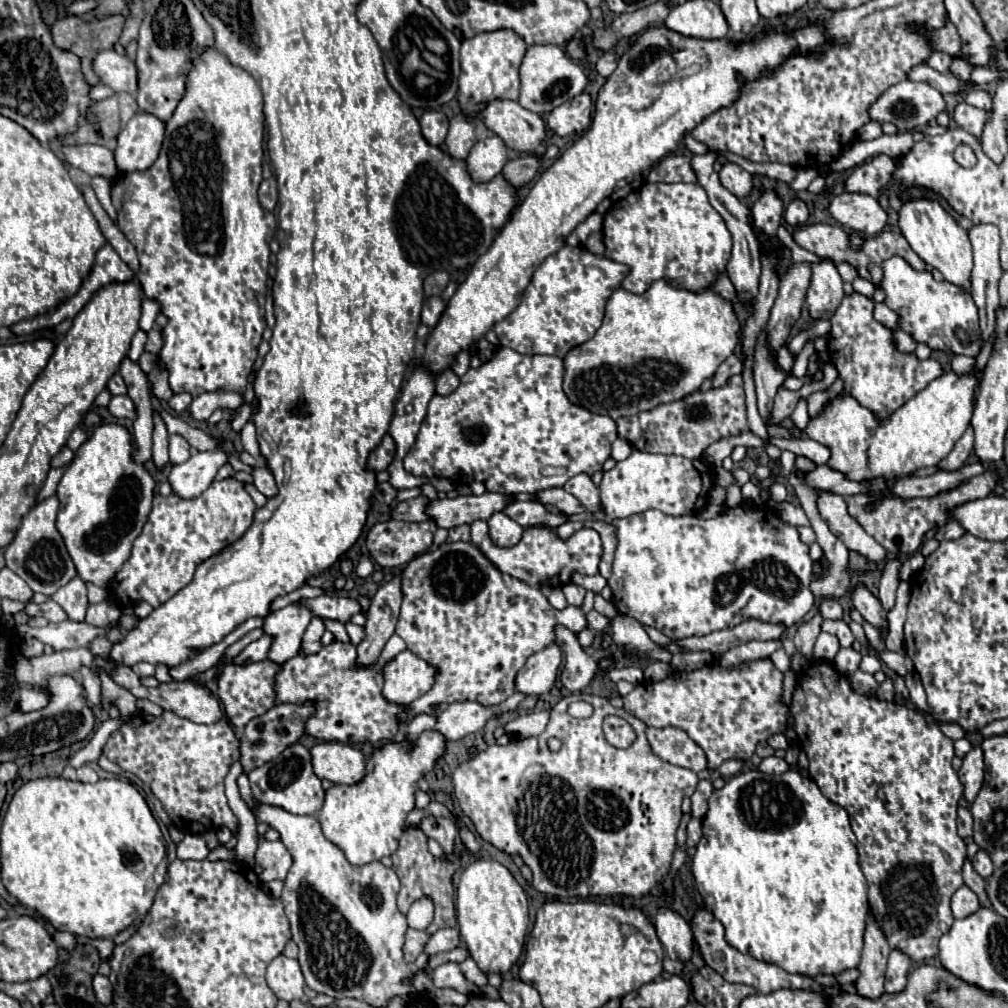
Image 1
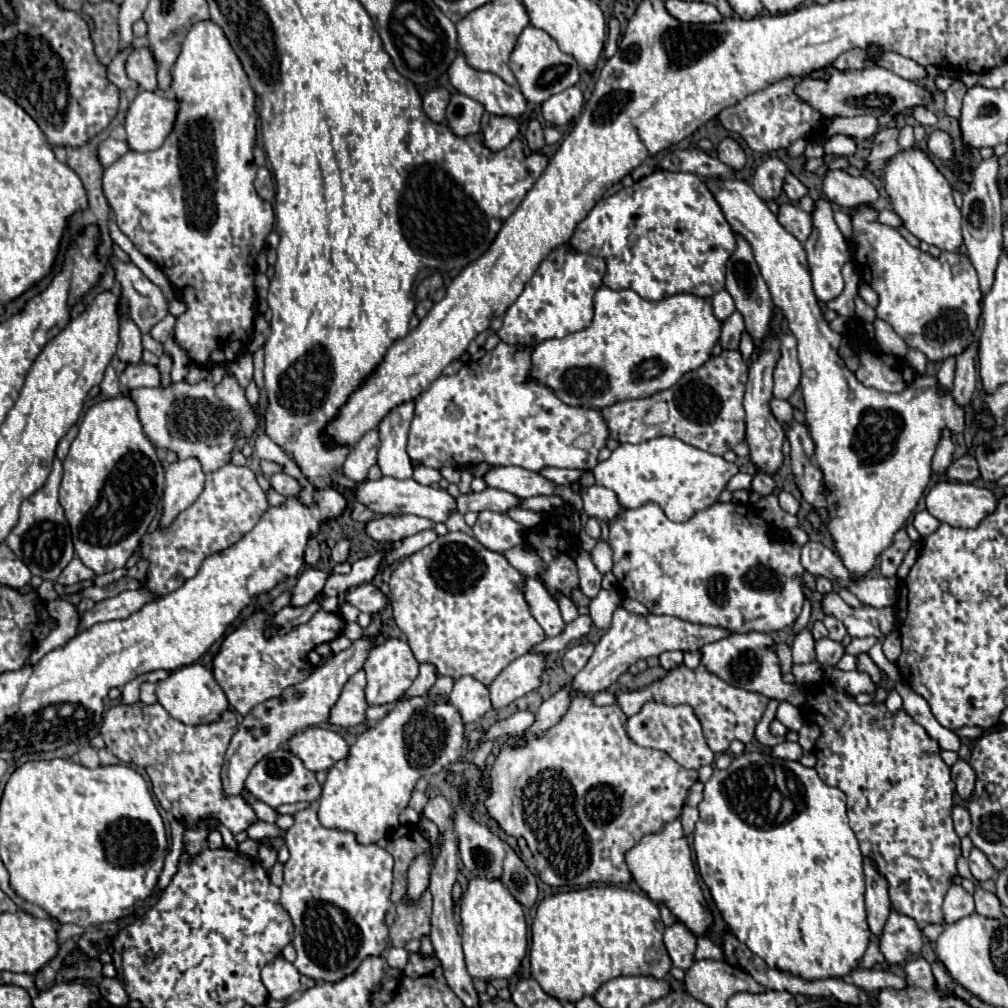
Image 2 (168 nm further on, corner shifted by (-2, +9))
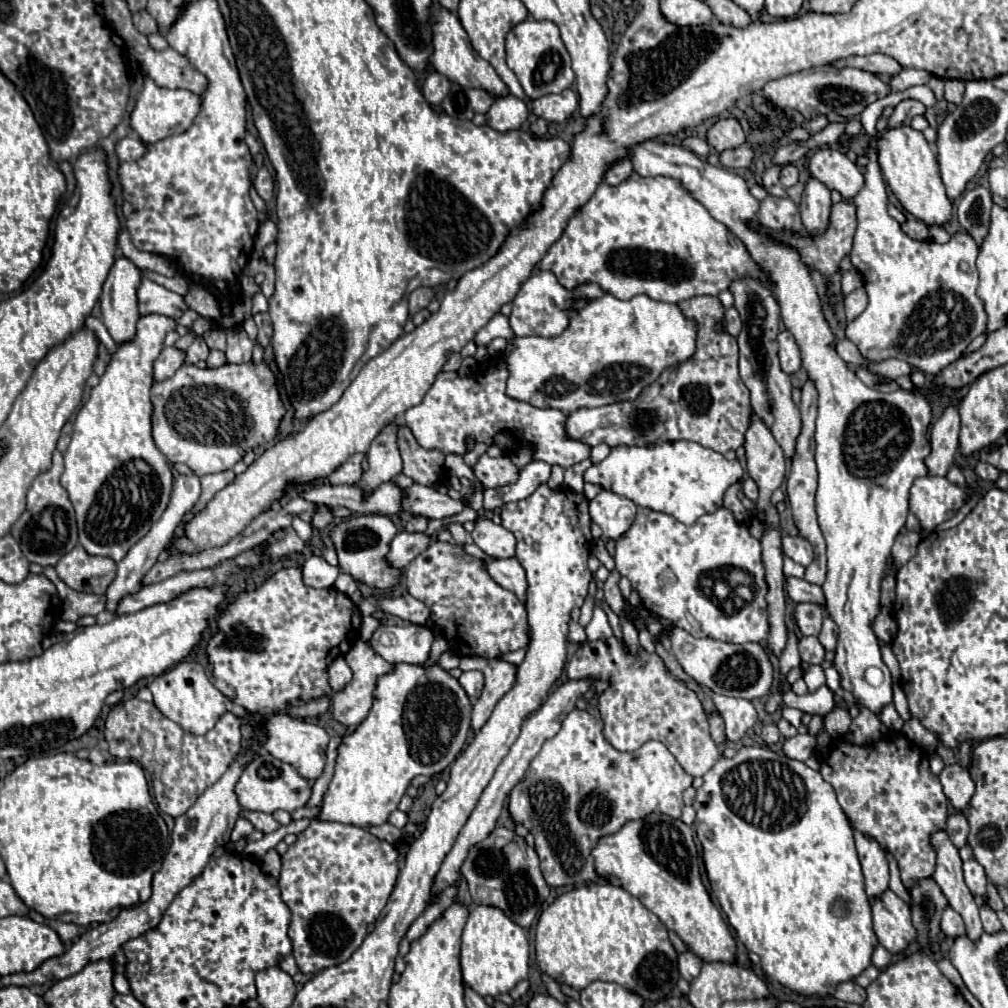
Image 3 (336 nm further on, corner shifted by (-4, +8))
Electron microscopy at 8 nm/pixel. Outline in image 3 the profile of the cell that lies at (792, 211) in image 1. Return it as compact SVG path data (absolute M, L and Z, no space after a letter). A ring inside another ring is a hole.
M784 165L782 173L780 173L780 185L782 187L792 187L798 183L798 169L794 165Z

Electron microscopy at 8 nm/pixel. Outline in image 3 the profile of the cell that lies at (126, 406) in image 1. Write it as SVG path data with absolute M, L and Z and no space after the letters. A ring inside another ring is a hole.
M226 363L218 369L198 369L196 365L182 365L174 377L162 383L154 383L150 391L154 407L152 437L156 447L166 455L170 463L186 463L198 477L232 469L244 457L246 451L268 441L268 429L272 433L272 439L276 435L278 423L284 415L284 407L274 387L274 379L274 373L264 363Z

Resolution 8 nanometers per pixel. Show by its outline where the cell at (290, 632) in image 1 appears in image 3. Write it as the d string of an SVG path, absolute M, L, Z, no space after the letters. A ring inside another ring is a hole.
M312 555L310 559L306 559L306 563L302 567L302 575L304 575L304 585L306 587L328 589L328 587L334 585L336 577L340 575L340 569L328 565L322 557Z

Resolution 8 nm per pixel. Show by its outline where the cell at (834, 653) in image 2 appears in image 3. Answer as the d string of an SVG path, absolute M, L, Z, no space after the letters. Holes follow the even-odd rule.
M802 637L798 643L798 649L800 649L800 657L804 663L810 663L810 665L824 663L826 651L822 649L822 643L816 637Z

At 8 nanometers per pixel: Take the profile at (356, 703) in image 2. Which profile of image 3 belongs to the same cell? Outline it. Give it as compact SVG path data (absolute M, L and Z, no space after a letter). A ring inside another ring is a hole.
M338 657L330 669L328 669L328 675L330 675L330 687L334 693L340 693L348 683L350 683L350 677L352 677L352 669L346 665L344 657Z

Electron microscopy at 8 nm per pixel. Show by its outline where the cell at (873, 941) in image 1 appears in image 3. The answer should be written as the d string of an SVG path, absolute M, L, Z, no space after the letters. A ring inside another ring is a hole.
M854 831L854 839L856 839L856 849L858 849L860 863L862 863L862 871L866 877L866 895L870 901L874 901L884 891L888 891L888 877L890 877L888 859L874 839L858 831Z

